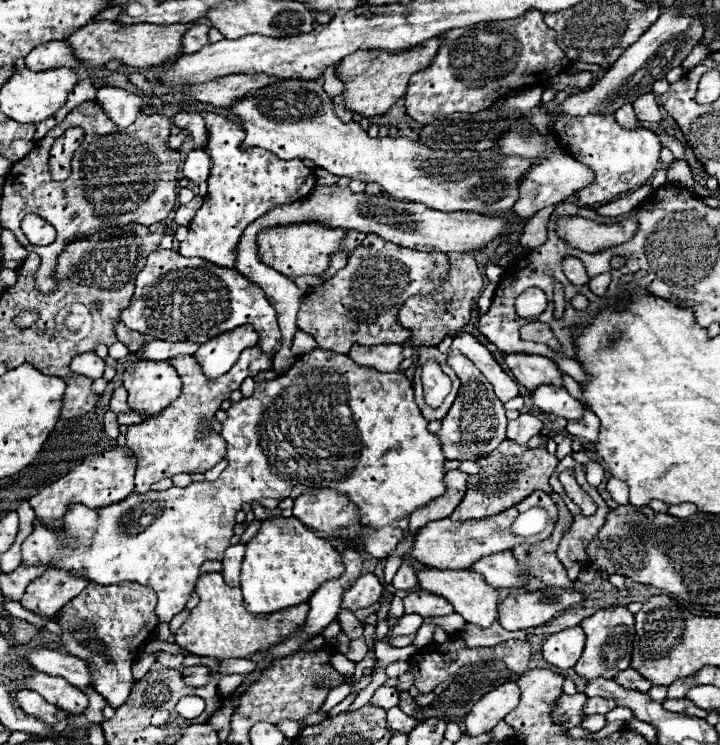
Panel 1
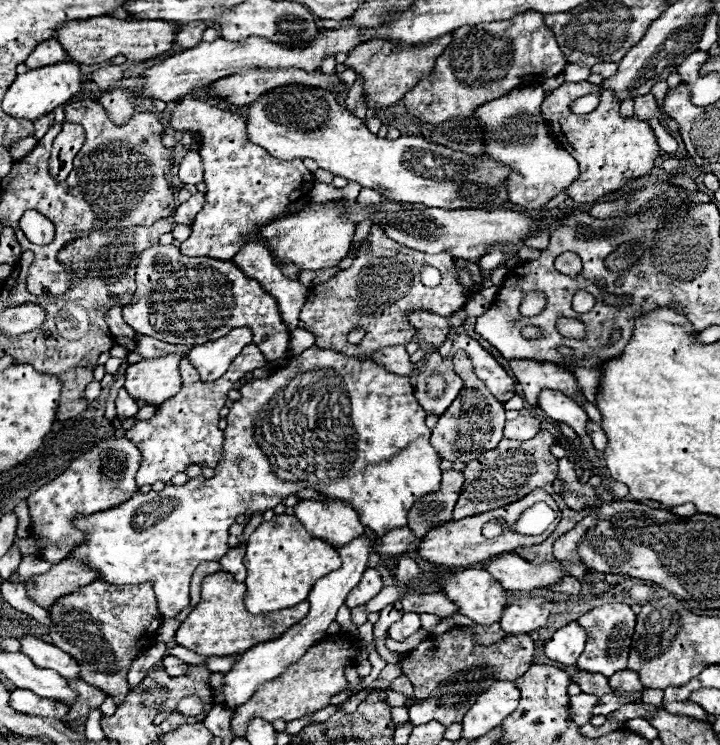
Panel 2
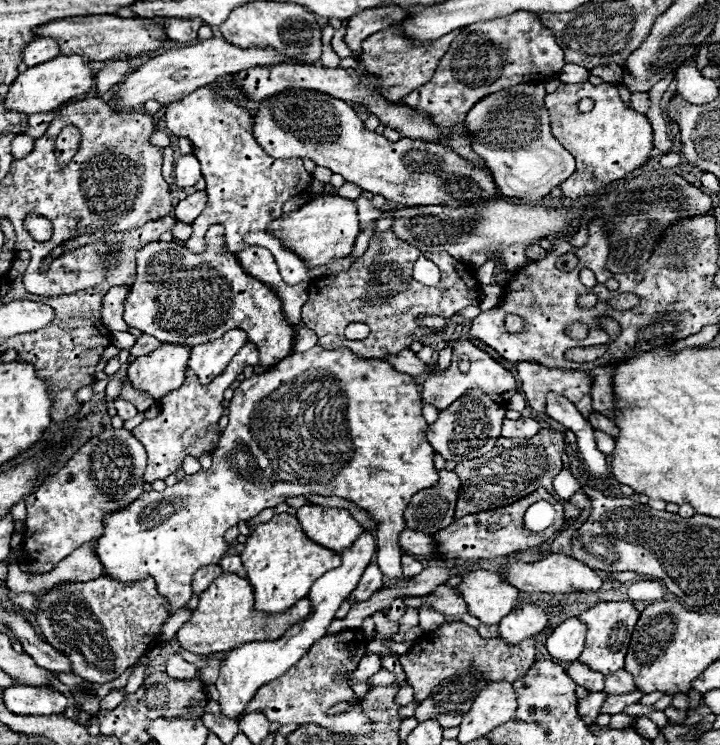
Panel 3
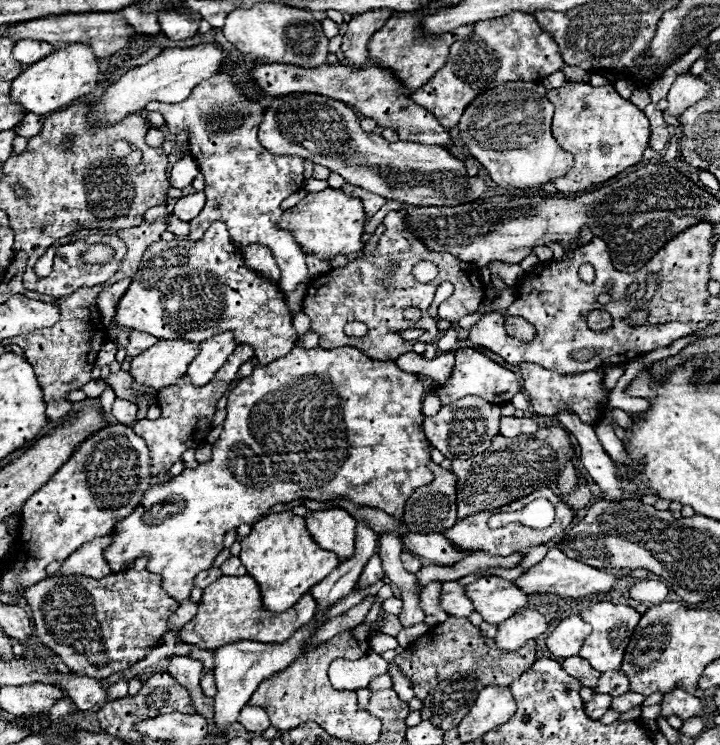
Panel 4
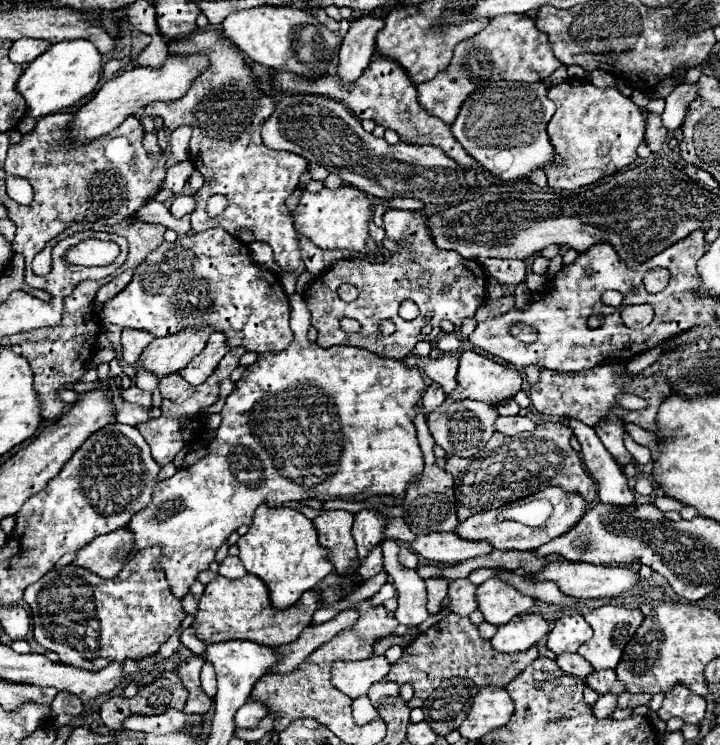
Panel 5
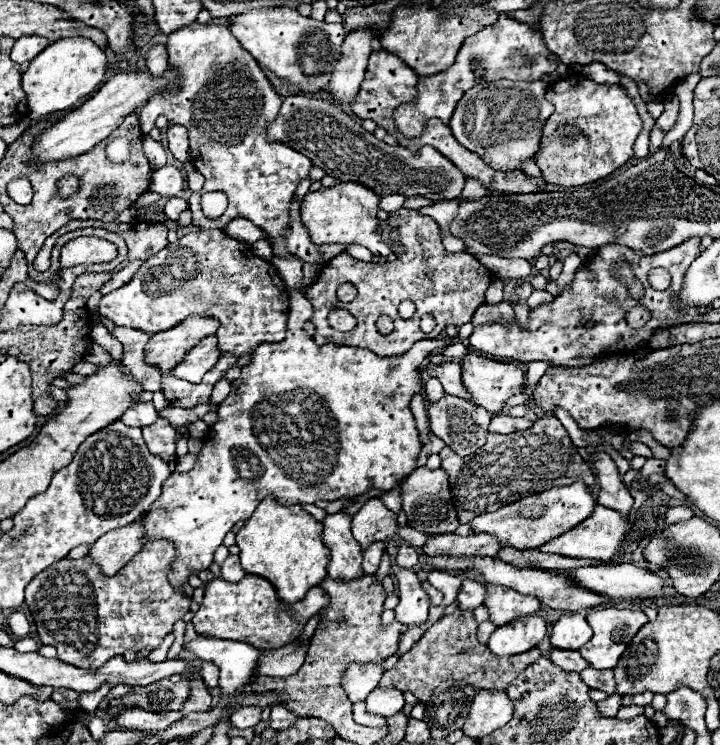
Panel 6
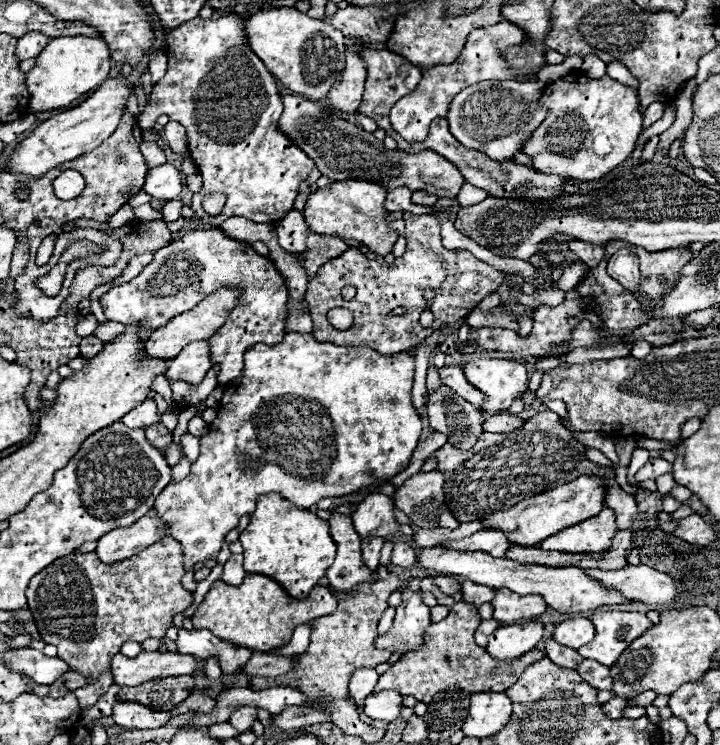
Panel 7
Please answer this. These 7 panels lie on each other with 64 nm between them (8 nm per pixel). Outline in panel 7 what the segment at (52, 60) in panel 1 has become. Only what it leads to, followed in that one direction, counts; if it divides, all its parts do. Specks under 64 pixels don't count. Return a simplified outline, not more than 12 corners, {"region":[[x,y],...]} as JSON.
{"region":[[28,32],[18,38],[16,56],[36,58],[50,38],[42,32]]}

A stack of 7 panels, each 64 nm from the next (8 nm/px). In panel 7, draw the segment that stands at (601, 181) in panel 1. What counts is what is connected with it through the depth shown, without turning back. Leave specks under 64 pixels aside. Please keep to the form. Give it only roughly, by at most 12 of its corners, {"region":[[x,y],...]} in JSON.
{"region":[[568,74],[522,150],[542,174],[598,180],[642,132],[638,92]]}

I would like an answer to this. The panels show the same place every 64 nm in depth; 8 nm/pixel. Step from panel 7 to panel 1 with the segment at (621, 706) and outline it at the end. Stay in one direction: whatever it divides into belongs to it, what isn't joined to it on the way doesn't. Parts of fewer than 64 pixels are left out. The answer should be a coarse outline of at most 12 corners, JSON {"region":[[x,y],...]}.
{"region":[[586,694],[562,696],[552,712],[554,722],[574,728],[582,714]]}

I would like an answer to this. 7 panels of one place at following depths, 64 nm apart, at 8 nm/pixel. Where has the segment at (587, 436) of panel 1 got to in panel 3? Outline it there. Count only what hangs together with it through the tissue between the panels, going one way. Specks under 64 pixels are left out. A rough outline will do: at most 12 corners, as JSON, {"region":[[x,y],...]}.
{"region":[[596,430],[600,452],[610,456],[614,452],[614,436]]}

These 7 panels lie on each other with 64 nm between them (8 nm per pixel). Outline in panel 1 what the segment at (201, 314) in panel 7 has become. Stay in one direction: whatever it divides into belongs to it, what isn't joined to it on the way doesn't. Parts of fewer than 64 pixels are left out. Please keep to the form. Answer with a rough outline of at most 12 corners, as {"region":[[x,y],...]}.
{"region":[[168,360],[124,372],[134,412],[160,414],[182,390]]}

